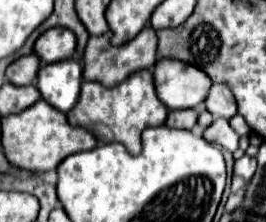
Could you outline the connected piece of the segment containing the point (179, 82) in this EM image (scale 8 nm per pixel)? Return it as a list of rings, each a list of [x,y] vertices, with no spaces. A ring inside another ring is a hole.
[[[158,59],[154,65],[156,95],[168,109],[190,109],[200,105],[210,85],[210,77],[190,63]]]

